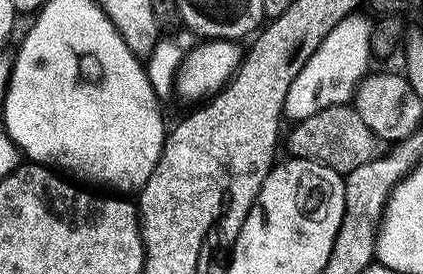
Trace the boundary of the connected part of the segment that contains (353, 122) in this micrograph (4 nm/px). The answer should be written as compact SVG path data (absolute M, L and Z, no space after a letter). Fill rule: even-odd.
M353 105L337 106L336 108L324 108L324 112L316 112L316 116L308 116L308 120L297 123L293 127L294 131L289 131L288 137L285 139L284 146L290 149L289 157L291 159L299 158L300 160L308 160L315 162L321 166L332 168L340 175L348 175L356 172L356 168L364 168L364 164L368 164L373 158L379 157L380 141L376 133L364 124L363 120L357 114Z

